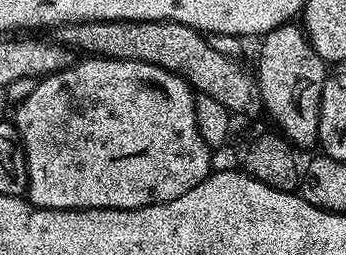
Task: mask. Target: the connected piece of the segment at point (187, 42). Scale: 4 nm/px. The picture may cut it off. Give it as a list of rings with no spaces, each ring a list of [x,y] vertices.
[[[87,20],[56,27],[55,38],[68,50],[83,56],[122,58],[132,62],[155,64],[159,68],[169,70],[185,79],[198,95],[206,94],[211,96],[211,100],[219,100],[219,104],[223,104],[223,108],[227,108],[230,115],[257,114],[263,110],[261,86],[257,83],[256,73],[250,67],[248,70],[241,60],[211,48],[208,37],[187,24],[179,24],[175,20]]]

